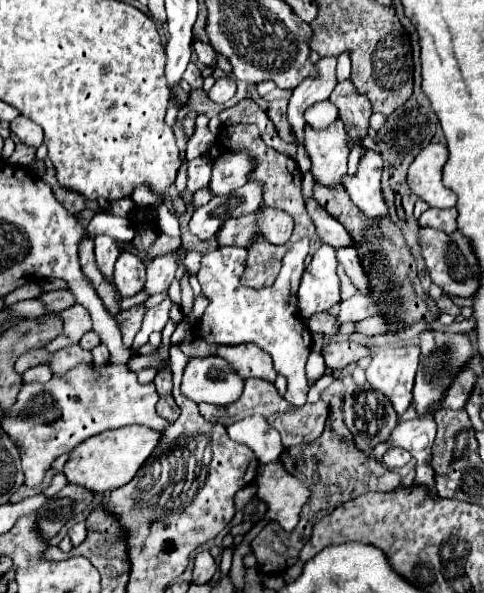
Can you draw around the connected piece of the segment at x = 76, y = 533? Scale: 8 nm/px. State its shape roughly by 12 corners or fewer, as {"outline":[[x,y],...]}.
{"outline":[[84,523],[70,527],[68,535],[72,545],[78,545],[86,539]]}

